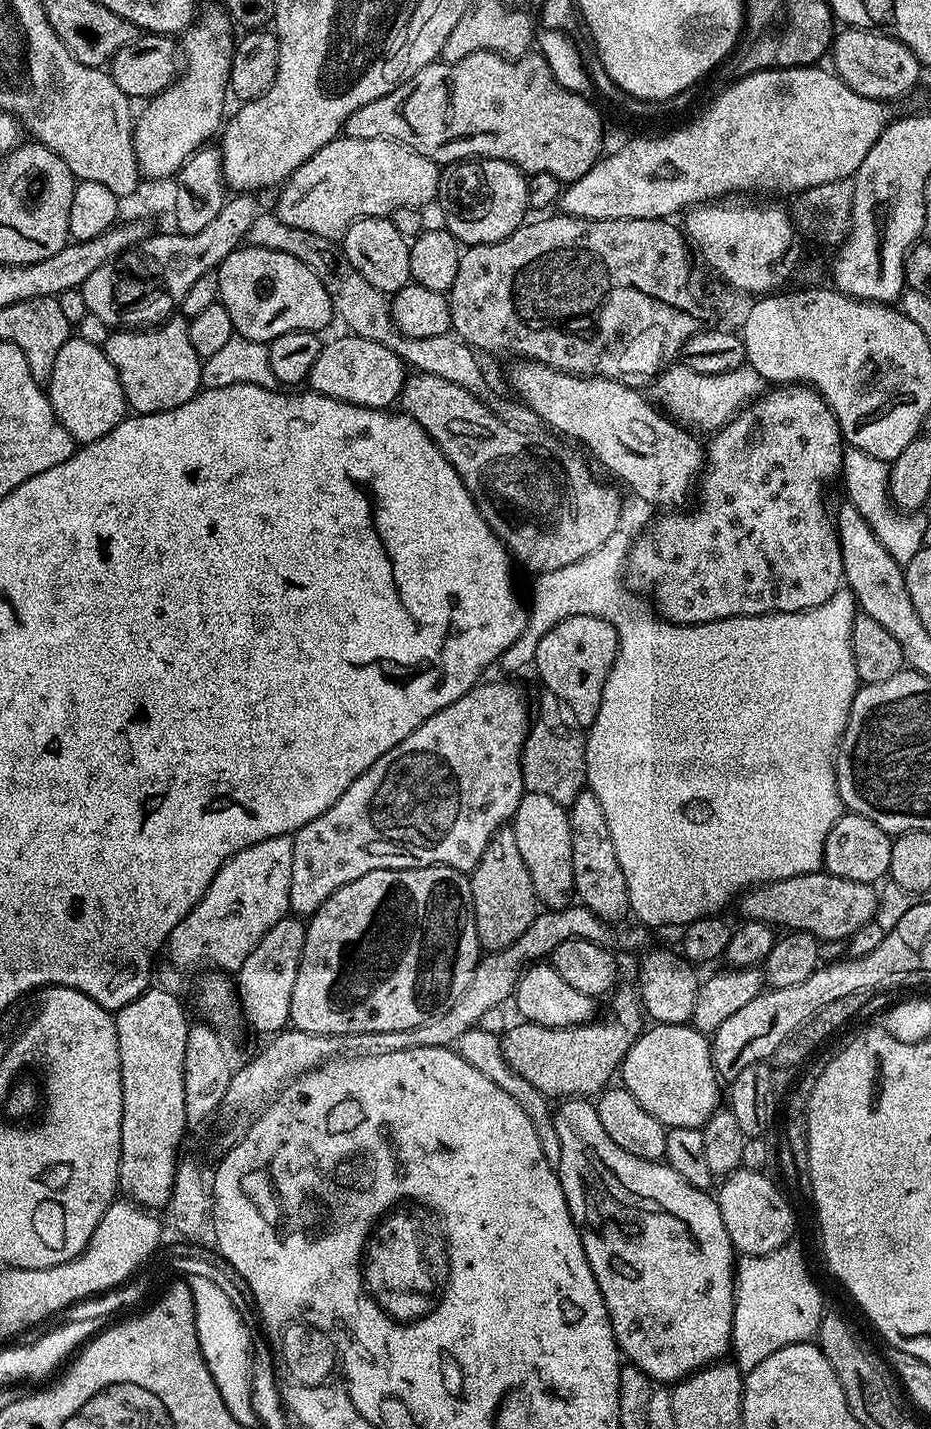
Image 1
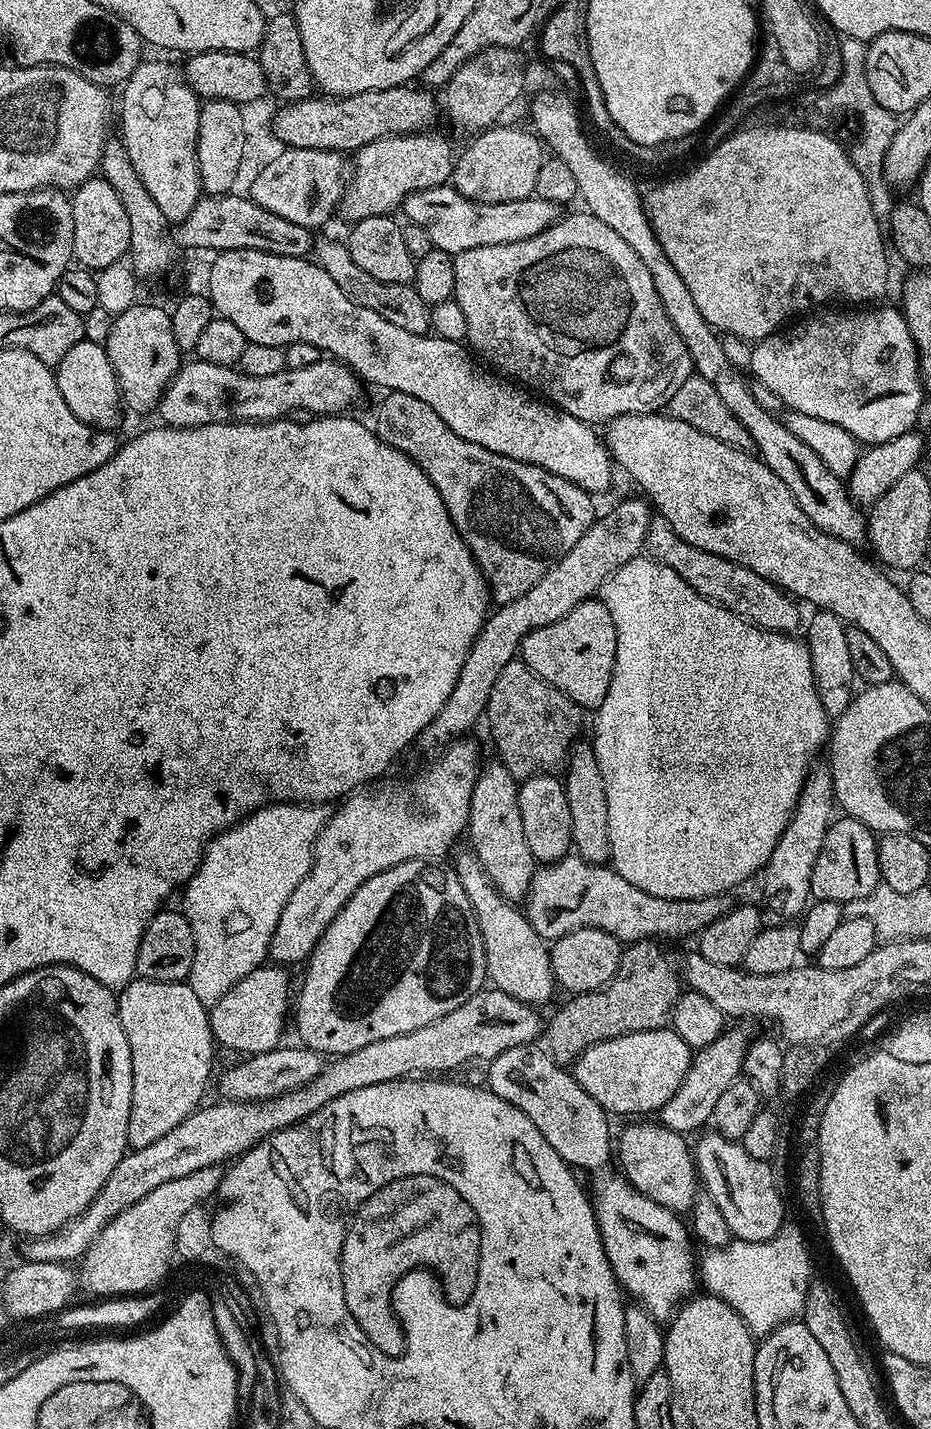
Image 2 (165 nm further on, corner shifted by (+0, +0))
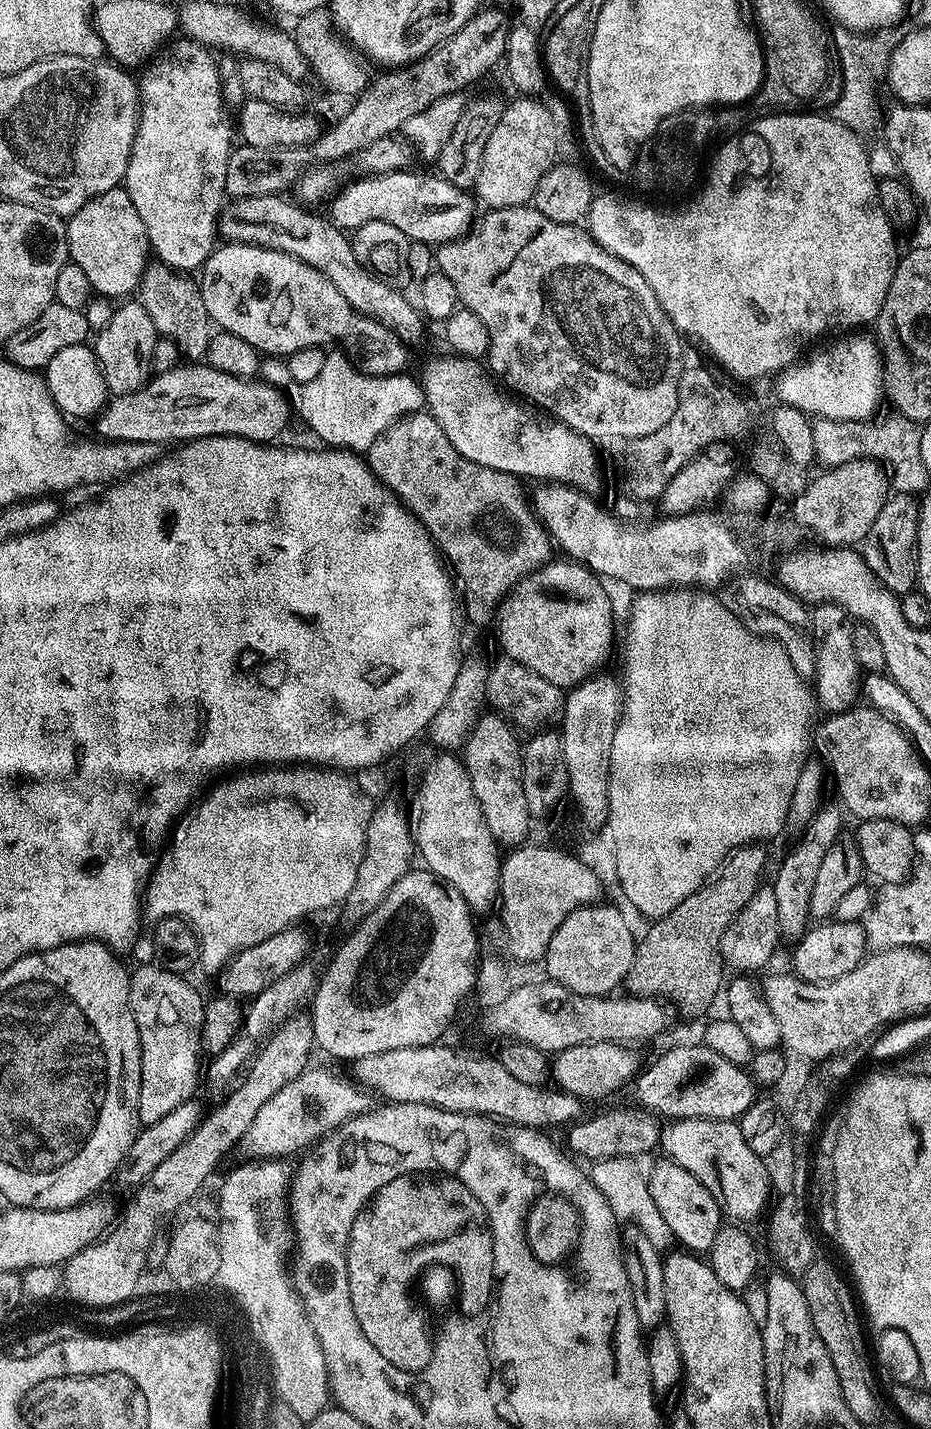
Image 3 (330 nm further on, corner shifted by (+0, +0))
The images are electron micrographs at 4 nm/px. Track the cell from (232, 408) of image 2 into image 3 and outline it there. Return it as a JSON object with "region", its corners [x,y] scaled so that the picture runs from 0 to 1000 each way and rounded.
{"region":[[[198,253],[193,257],[164,262],[155,271],[141,274],[134,277],[120,277],[116,282],[113,283],[111,288],[106,289],[105,293],[102,295],[103,300],[108,306],[113,308],[134,308],[135,309],[165,309],[177,312],[184,311],[184,308],[188,309],[201,309],[204,308],[216,308],[222,305],[255,305],[256,307],[264,307],[276,309],[295,309],[295,305],[304,301],[309,297],[309,283],[311,286],[311,280],[305,278],[306,275],[302,272],[295,272],[292,269],[278,265],[267,265],[264,263],[252,263],[251,262],[238,262],[238,259],[230,259],[221,253]]]}

